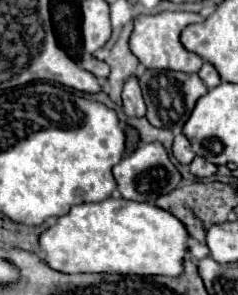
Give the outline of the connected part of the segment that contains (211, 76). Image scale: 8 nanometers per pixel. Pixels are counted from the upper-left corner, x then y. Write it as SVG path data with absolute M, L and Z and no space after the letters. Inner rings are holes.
M203 63L203 67L199 69L199 77L203 79L203 83L209 87L209 89L213 89L213 87L217 87L219 83L221 83L221 77L219 77L219 73L217 73L217 69L211 65L211 63Z

